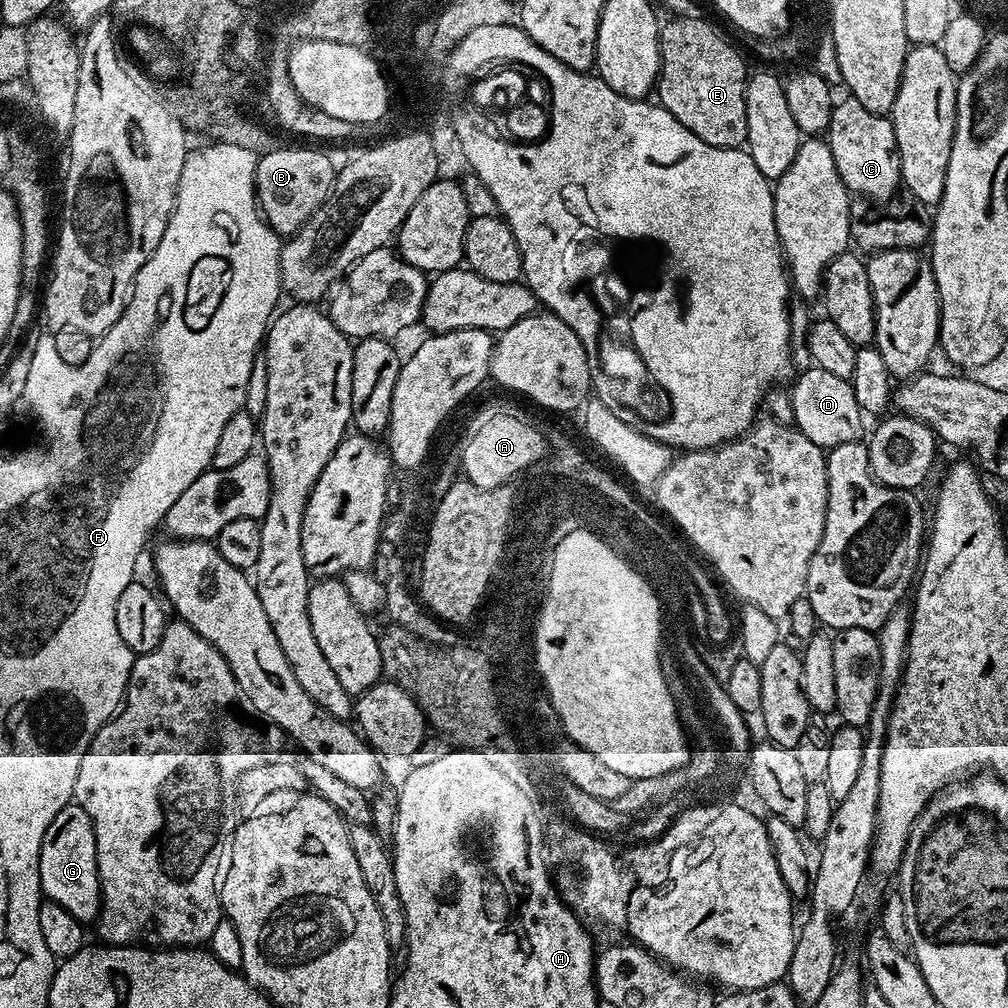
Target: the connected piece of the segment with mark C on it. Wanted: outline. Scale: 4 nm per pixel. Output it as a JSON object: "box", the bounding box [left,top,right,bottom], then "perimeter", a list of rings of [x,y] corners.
{"box":[826,99,901,202],"perimeter":[[[854,99],[842,102],[833,107],[826,139],[830,154],[834,154],[834,166],[838,166],[838,174],[849,193],[877,202],[888,202],[897,195],[896,191],[901,191],[898,142],[887,115],[866,110],[862,102]]]}

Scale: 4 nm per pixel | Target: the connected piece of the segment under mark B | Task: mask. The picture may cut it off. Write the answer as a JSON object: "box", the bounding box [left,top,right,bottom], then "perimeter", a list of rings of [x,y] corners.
{"box":[256,148,338,236],"perimeter":[[[280,148],[261,155],[256,162],[256,199],[260,211],[277,236],[293,236],[314,215],[330,194],[338,168],[316,148]]]}

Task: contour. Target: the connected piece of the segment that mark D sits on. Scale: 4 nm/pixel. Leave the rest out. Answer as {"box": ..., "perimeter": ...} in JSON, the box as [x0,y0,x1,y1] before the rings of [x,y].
{"box":[792,366,866,450],"perimeter":[[[815,366],[805,367],[801,372],[804,373],[795,377],[796,385],[792,388],[795,427],[806,434],[810,442],[825,450],[861,439],[865,435],[866,414],[858,406],[858,398],[854,398],[851,383]]]}

